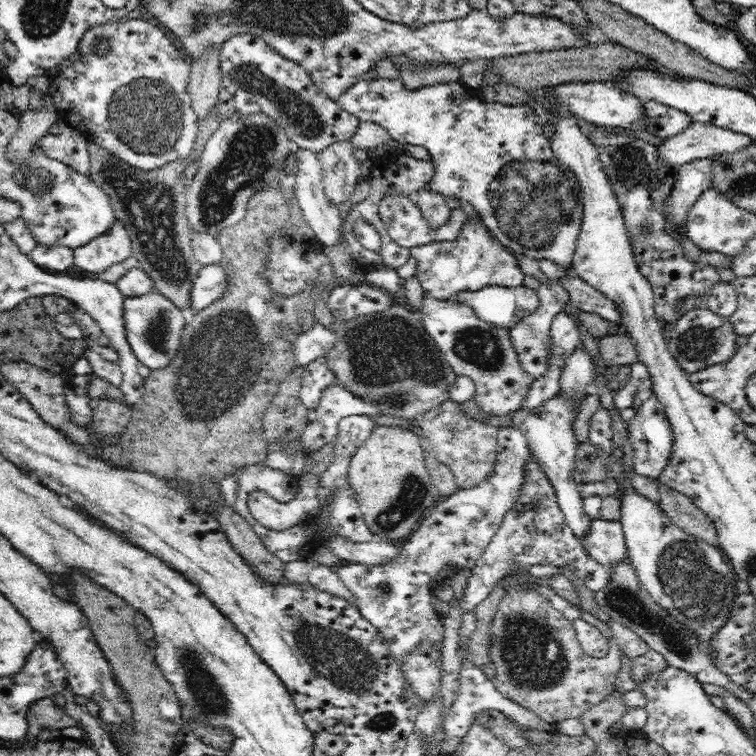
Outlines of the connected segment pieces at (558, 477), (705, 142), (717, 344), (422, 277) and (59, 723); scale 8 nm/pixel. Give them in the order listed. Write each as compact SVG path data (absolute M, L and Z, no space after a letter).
M559 392L556 397L544 402L538 412L520 409L512 414L506 414L502 418L485 414L476 403L474 397L467 402L460 403L460 409L462 409L462 413L466 417L470 417L474 421L485 422L490 426L497 426L498 429L500 427L506 428L506 426L515 426L518 428L519 432L526 437L531 458L540 466L545 477L548 478L552 488L555 490L559 507L564 513L568 526L573 530L574 536L576 536L578 541L582 540L581 538L587 535L589 531L591 518L583 509L583 498L579 493L579 485L574 481L574 477L572 477L572 470L576 469L574 462L576 462L579 445L573 429L573 421L579 412L577 400L571 398L571 396L563 396Z
M693 120L681 133L657 146L657 157L666 166L679 168L697 158L716 157L754 144L748 135Z
M704 305L679 318L668 342L669 350L679 365L688 374L692 374L713 364L728 362L730 356L736 354L736 338L738 335L729 318L711 312Z
M468 216L458 238L452 241L440 241L409 247L411 256L416 258L416 277L424 289L424 295L434 299L449 300L463 291L476 291L486 286L504 286L506 288L523 286L525 275L516 261L516 256L499 243L487 229L483 220L474 220Z
M44 697L34 701L28 710L28 732L26 733L26 742L36 742L36 736L46 730L46 728L66 728L72 726L74 720L65 711L60 708L52 699L54 697Z

